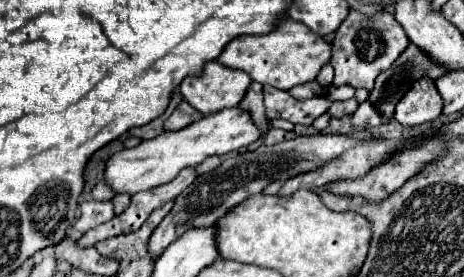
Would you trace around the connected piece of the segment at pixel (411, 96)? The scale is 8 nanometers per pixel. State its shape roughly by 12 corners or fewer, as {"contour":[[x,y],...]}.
{"contour":[[421,78],[397,102],[403,126],[433,122],[443,114],[435,80]]}

